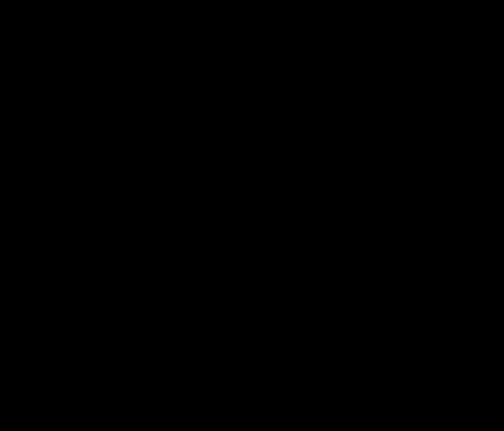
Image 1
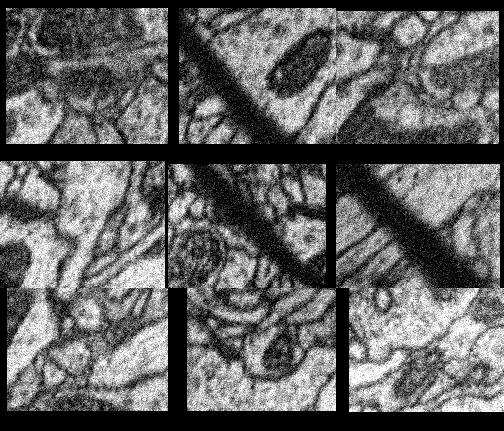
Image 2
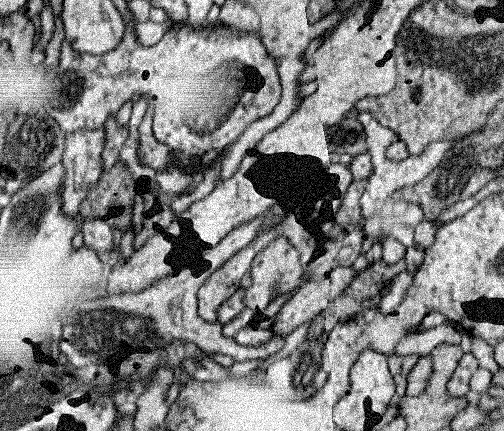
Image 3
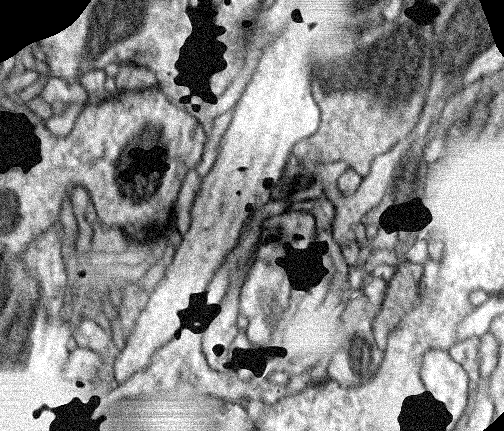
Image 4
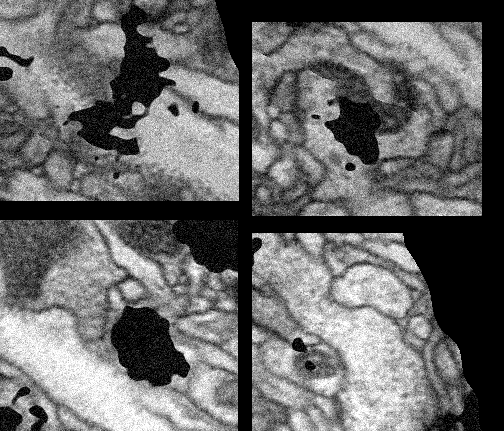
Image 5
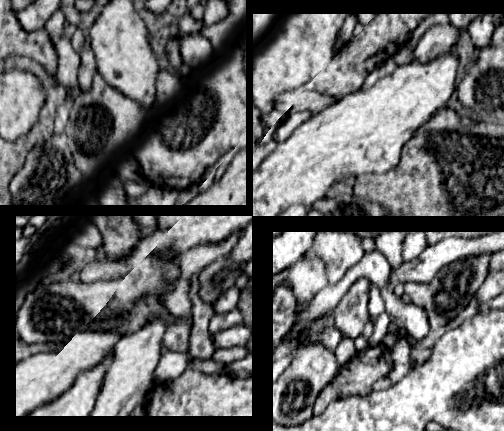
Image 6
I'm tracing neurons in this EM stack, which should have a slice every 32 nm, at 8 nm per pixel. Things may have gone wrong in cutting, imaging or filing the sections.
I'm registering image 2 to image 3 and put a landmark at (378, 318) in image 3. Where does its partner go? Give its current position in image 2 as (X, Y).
(189, 73)

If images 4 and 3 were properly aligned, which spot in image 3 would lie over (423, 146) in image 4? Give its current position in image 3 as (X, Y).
(479, 148)

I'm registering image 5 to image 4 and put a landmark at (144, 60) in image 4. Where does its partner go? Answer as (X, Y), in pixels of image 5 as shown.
(269, 78)

